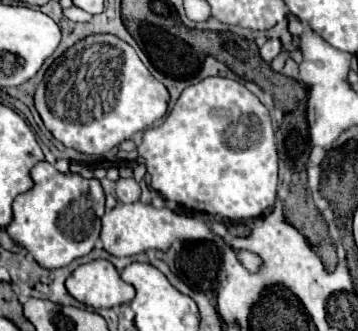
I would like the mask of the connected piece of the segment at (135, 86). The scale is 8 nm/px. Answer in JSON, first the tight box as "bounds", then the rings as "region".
{"bounds":[35,34,169,154],"region":[[[95,34],[79,40],[65,50],[45,72],[43,82],[35,92],[35,108],[45,128],[67,148],[75,148],[83,154],[103,154],[131,138],[135,132],[149,128],[153,122],[165,116],[169,104],[167,88],[151,76],[135,50],[111,34]]]}

